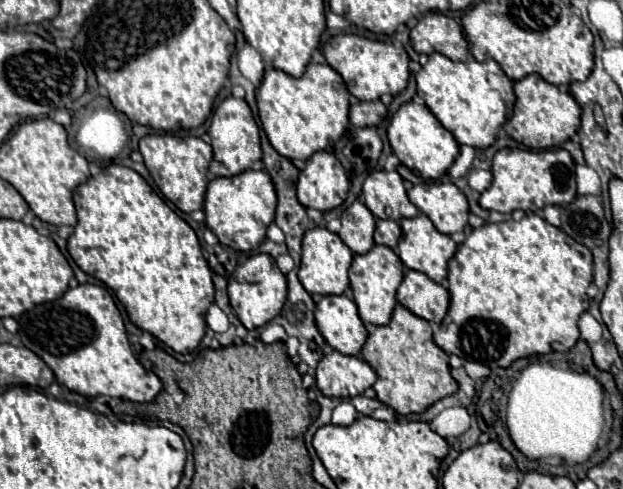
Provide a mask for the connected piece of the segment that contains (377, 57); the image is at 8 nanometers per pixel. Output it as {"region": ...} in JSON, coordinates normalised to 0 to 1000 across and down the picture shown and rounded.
{"region":[[[543,70],[533,74],[520,98],[523,127],[552,160],[559,184],[575,204],[607,204],[613,192],[642,192],[652,184],[658,164],[658,139],[655,139],[655,110],[645,94],[636,94],[629,86],[610,86],[610,82],[591,82],[578,78],[571,70]]]}

